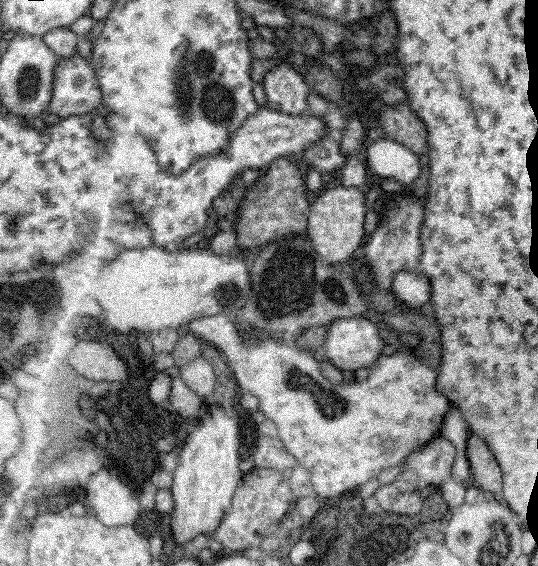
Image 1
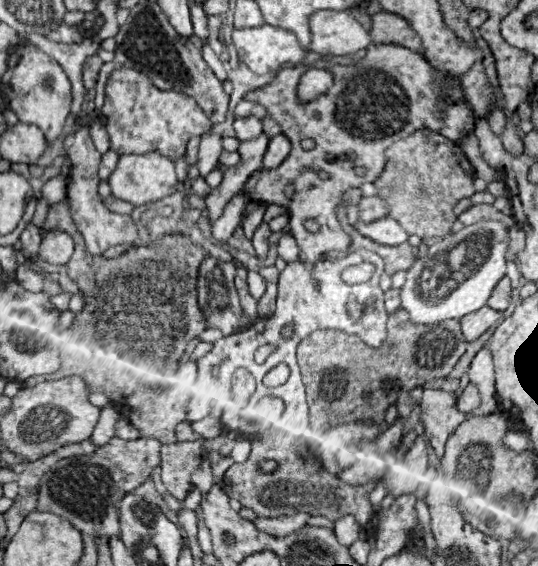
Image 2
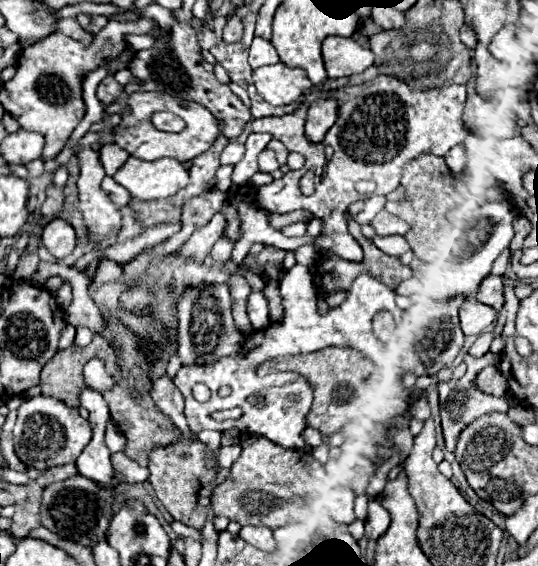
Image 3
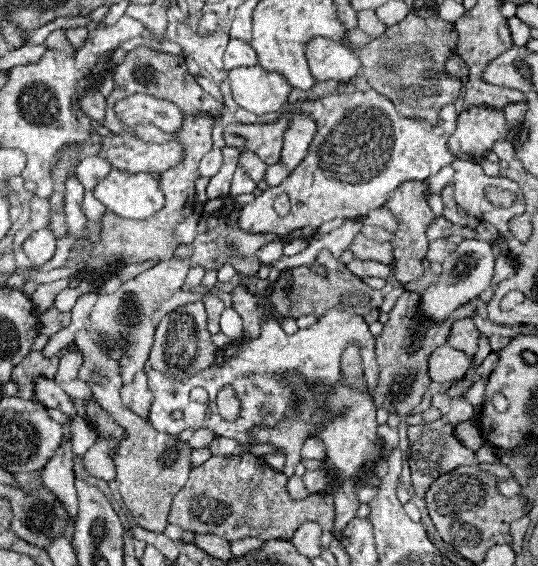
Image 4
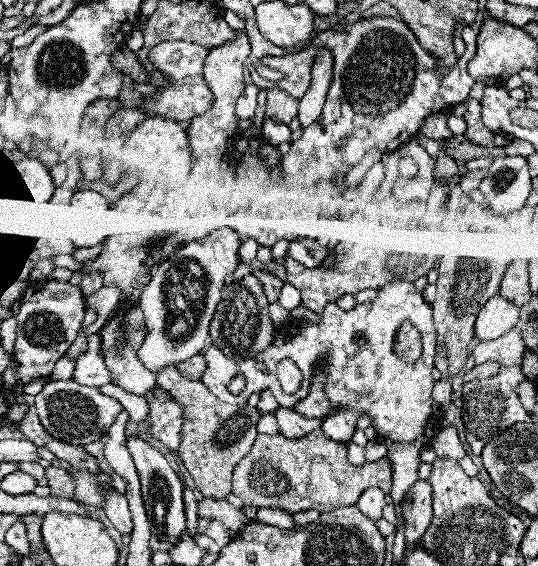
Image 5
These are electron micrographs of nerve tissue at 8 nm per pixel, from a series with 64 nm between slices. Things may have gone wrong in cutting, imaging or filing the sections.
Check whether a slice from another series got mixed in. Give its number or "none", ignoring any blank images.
1

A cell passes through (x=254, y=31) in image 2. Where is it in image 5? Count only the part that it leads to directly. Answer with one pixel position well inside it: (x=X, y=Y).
(x=285, y=25)

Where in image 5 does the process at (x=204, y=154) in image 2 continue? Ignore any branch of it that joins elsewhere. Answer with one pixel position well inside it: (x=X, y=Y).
(x=246, y=108)

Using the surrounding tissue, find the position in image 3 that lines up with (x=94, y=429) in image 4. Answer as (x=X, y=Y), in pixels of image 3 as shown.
(x=124, y=427)

